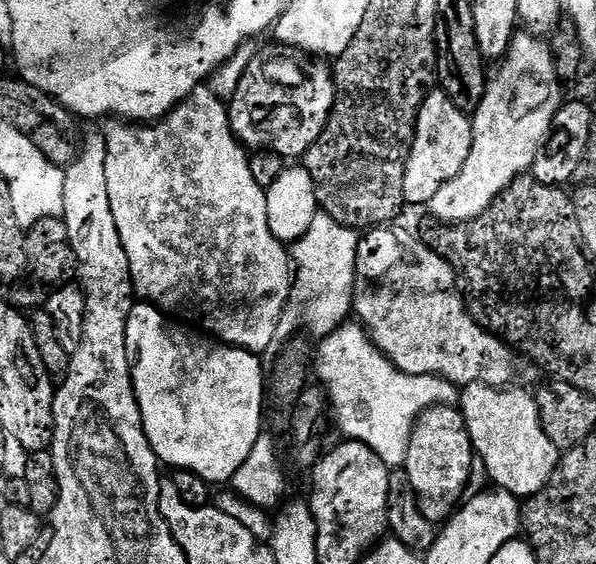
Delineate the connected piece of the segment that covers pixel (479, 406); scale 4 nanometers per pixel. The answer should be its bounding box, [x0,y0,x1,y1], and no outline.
[458,384,562,498]

